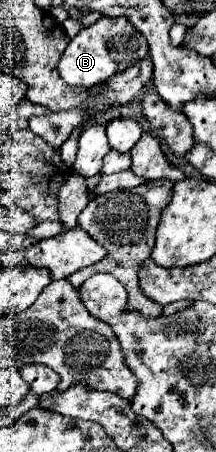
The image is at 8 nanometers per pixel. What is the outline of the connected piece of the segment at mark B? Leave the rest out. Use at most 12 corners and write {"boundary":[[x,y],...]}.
{"boundary":[[124,16],[82,28],[58,72],[96,86],[144,60],[148,42]]}

